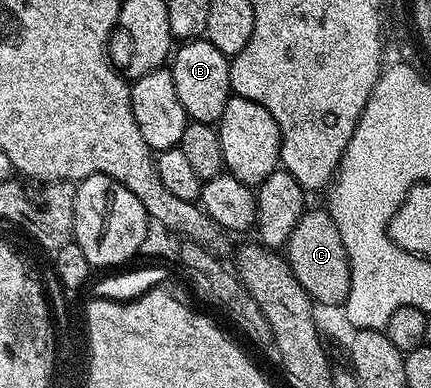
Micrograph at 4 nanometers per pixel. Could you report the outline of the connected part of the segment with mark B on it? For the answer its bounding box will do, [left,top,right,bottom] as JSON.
[169,37,231,124]

